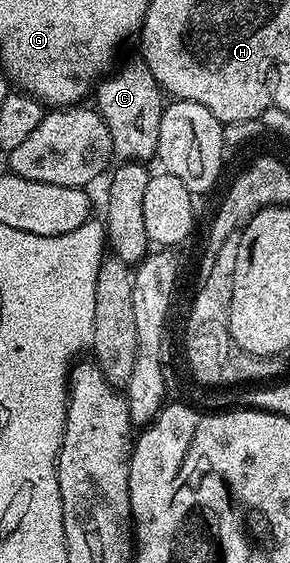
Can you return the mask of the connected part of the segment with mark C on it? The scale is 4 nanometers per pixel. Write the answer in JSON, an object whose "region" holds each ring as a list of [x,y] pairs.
{"region":[[[136,60],[117,70],[108,73],[94,87],[94,105],[109,128],[114,157],[123,162],[150,163],[150,158],[152,161],[157,155],[157,136],[163,134],[161,116],[165,105],[164,91],[153,72],[149,72],[147,63],[142,60]]]}

